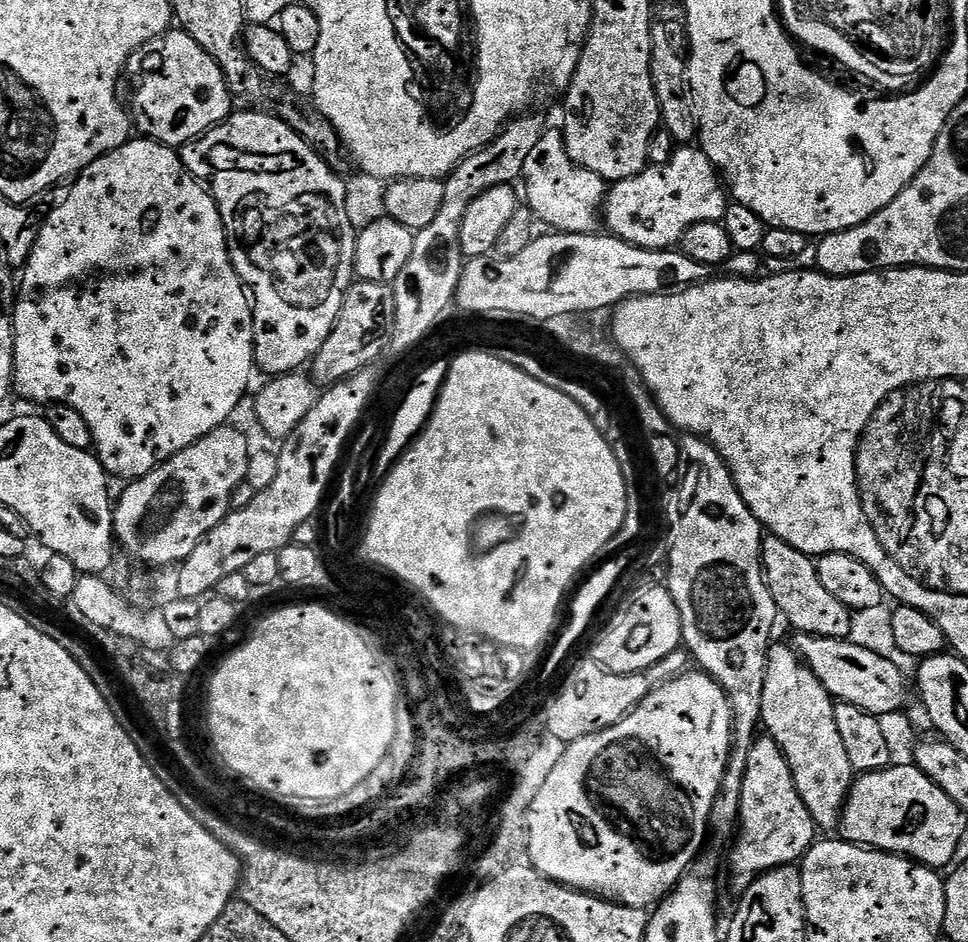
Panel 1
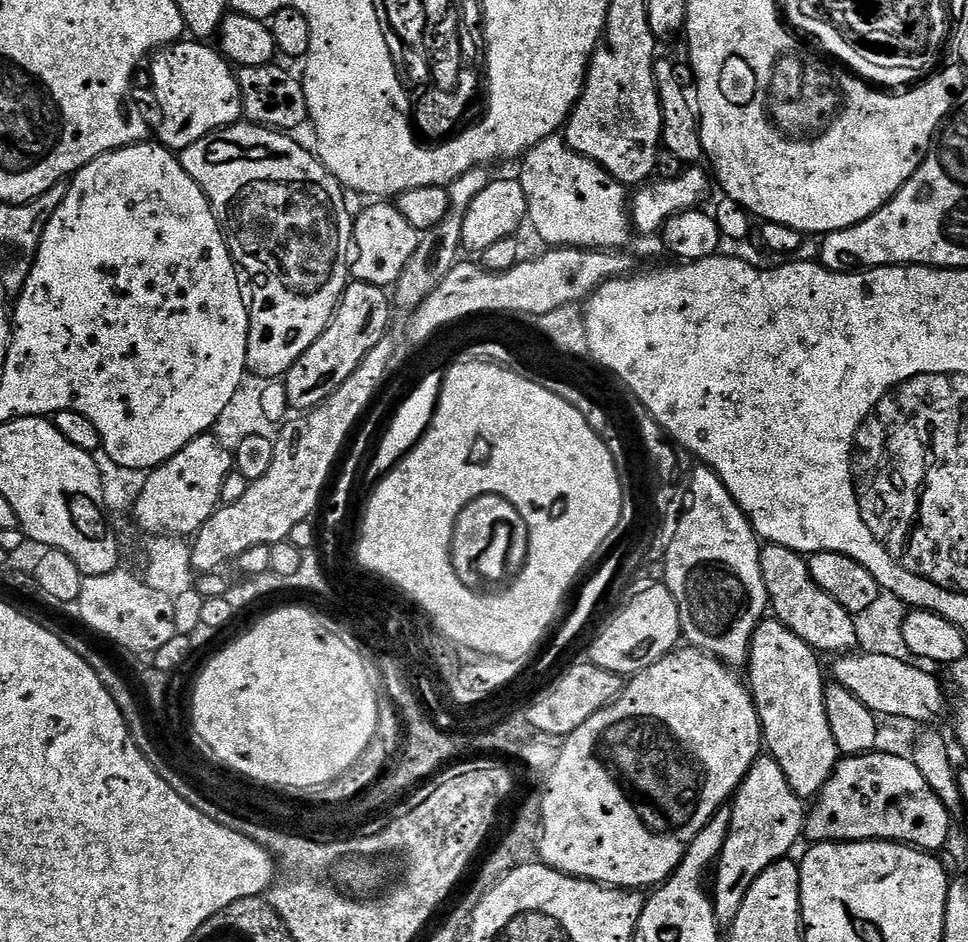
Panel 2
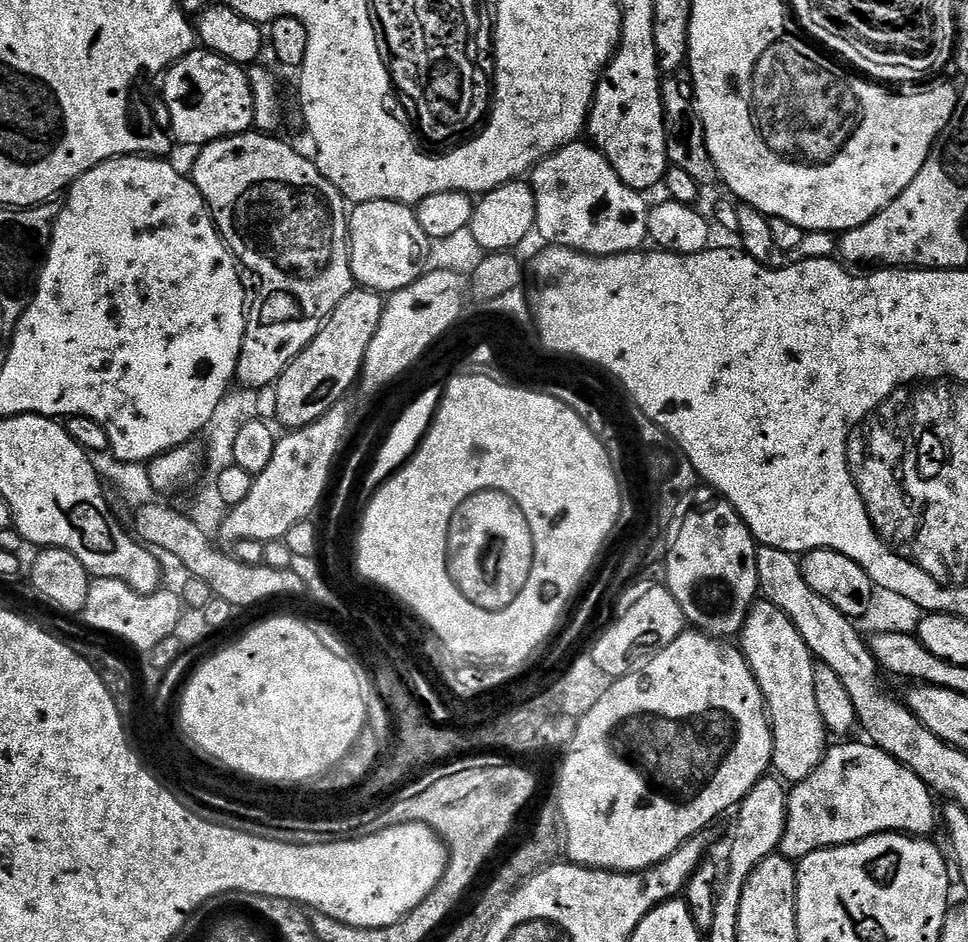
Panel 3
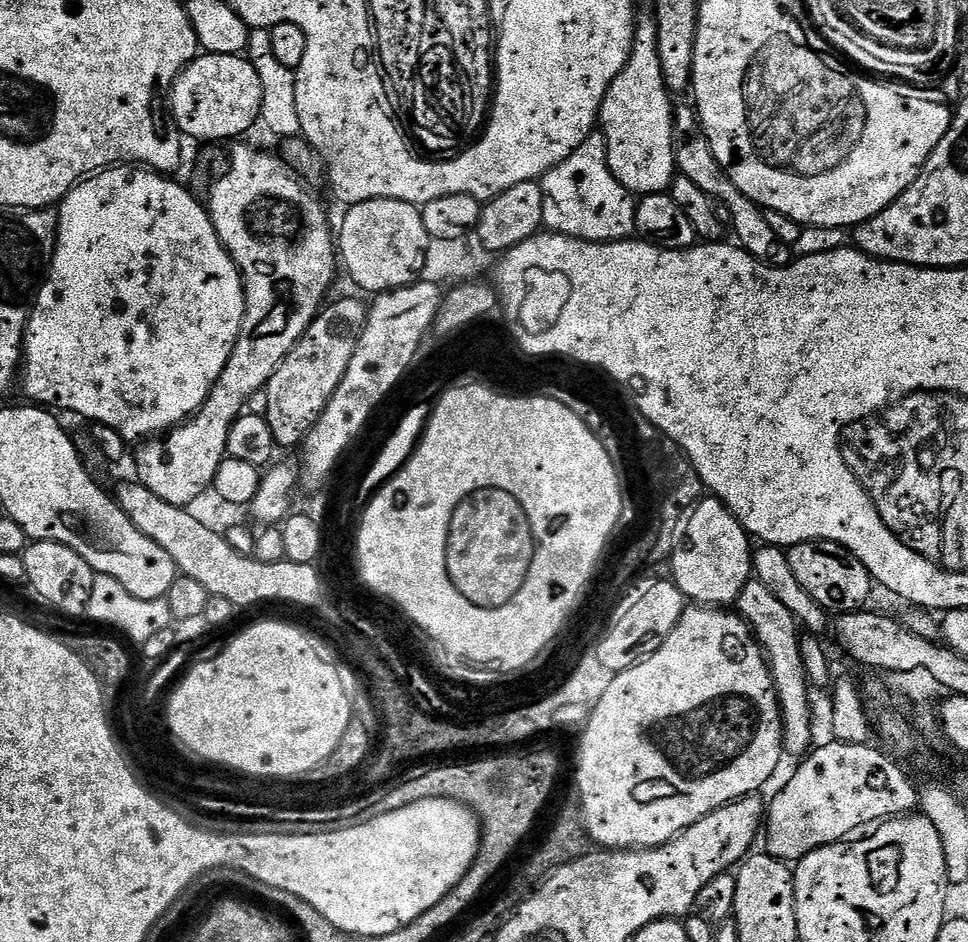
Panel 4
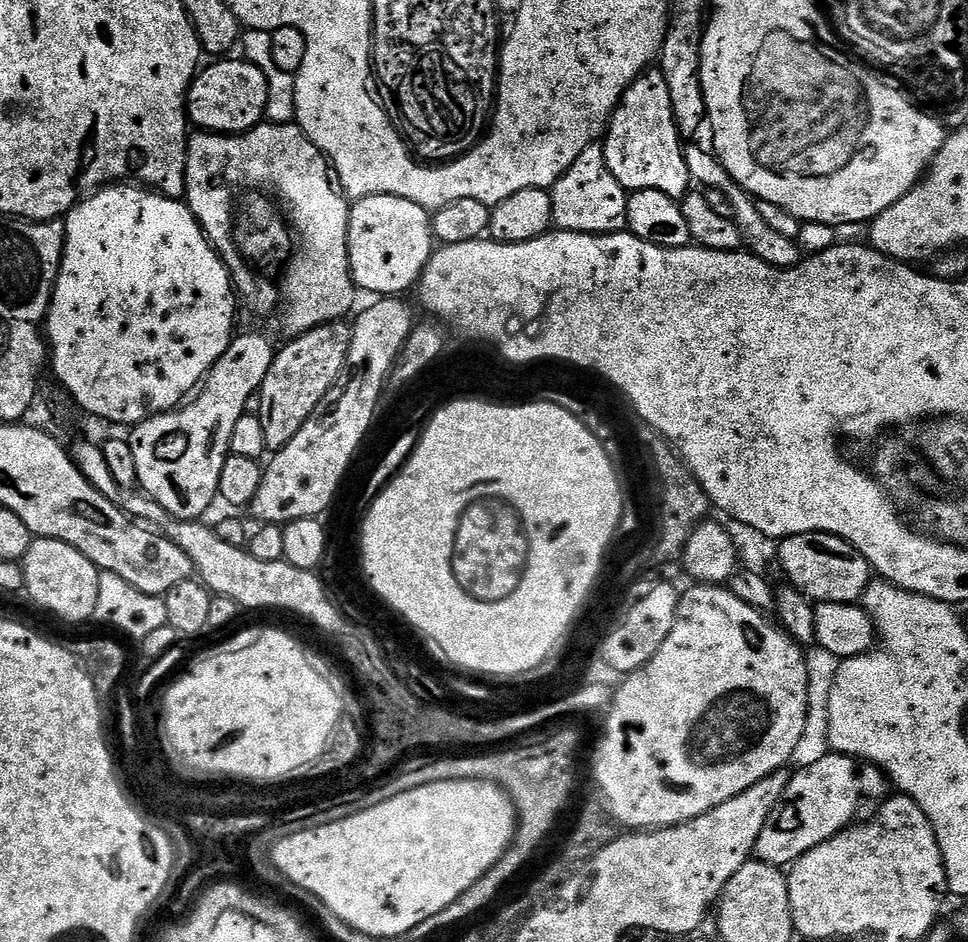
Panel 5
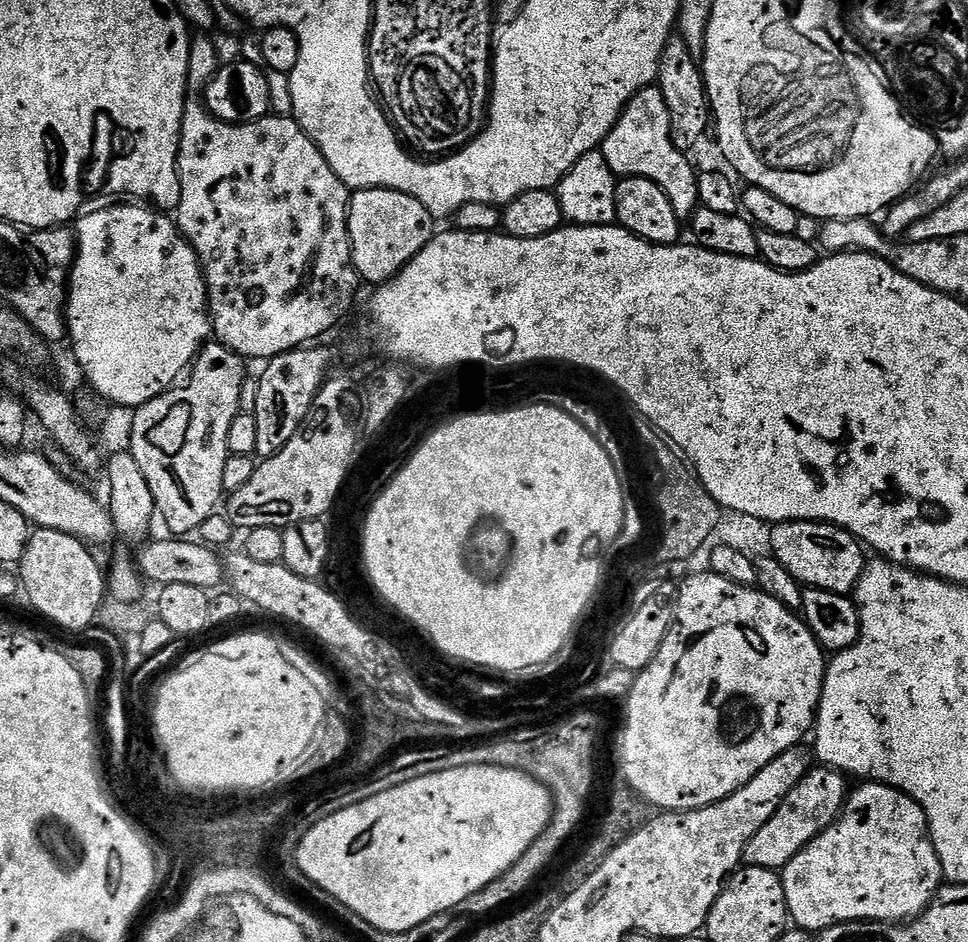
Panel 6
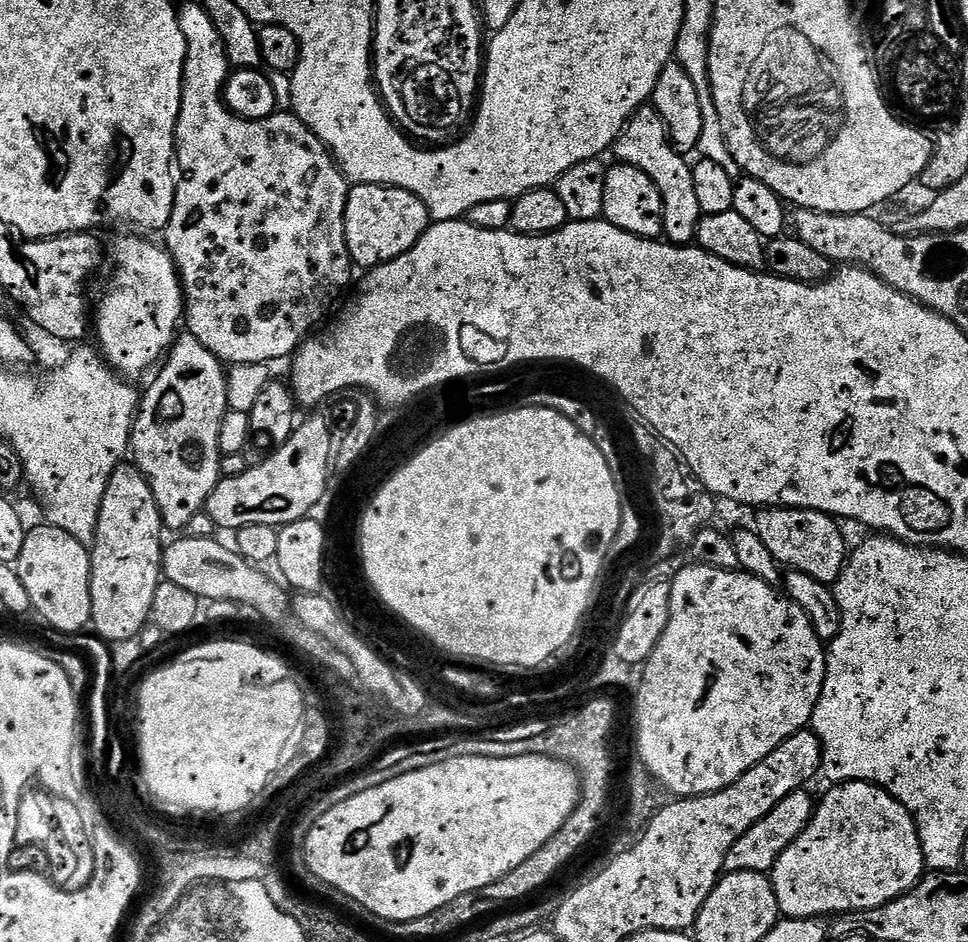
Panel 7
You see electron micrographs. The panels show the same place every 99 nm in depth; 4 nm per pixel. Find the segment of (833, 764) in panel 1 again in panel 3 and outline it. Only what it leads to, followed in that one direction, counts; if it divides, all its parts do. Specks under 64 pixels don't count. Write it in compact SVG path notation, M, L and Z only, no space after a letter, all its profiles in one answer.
M763 598L757 599L746 614L738 647L764 695L772 725L772 768L775 775L785 781L805 780L820 765L830 744L830 733L822 722L822 714L818 714L814 699L817 661L812 651L806 646L802 634L798 634L798 626L794 626L794 622L774 606L774 602Z

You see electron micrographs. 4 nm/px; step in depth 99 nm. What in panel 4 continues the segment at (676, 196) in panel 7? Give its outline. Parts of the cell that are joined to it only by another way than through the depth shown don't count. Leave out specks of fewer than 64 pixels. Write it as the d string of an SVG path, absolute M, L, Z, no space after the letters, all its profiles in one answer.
M639 21L634 46L622 74L614 78L600 107L599 127L608 147L609 168L614 178L637 197L664 194L678 173L672 145L673 97L664 86L662 62L658 62L656 21Z

